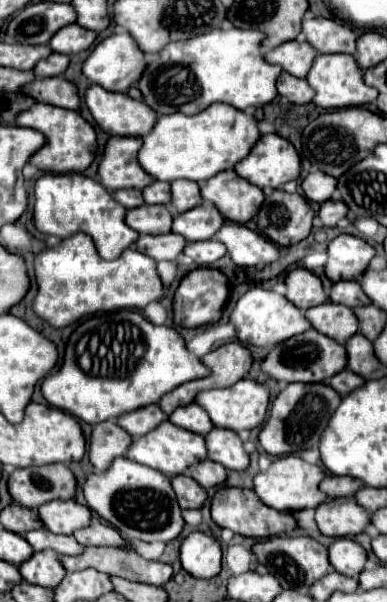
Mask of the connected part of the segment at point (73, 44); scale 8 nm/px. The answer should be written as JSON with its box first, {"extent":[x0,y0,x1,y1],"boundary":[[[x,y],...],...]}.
{"extent":[49,23,97,55],"boundary":[[[73,23],[73,25],[65,25],[63,29],[59,29],[51,41],[49,41],[49,47],[55,51],[55,53],[63,53],[63,55],[73,55],[73,53],[79,53],[79,51],[85,51],[87,47],[93,45],[97,33],[89,31],[89,29],[83,29],[81,25]]]}

